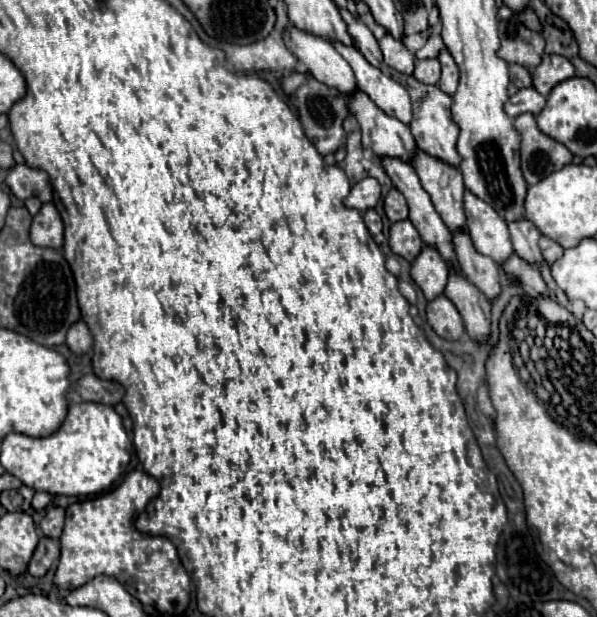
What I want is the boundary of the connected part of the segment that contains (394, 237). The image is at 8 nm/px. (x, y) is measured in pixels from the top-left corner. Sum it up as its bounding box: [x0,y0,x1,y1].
[389,221,423,263]

